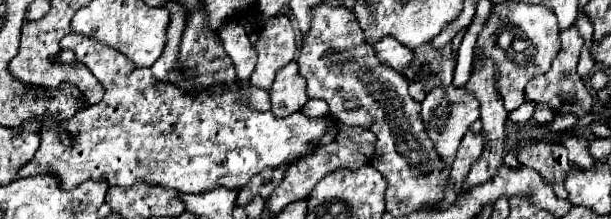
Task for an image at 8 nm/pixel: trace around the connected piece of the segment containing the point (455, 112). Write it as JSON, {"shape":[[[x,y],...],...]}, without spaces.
{"shape":[[[449,84],[445,88],[437,86],[435,90],[431,90],[427,94],[427,98],[421,102],[421,106],[423,106],[421,116],[423,116],[423,122],[425,122],[427,134],[431,136],[433,144],[435,144],[435,150],[439,152],[439,156],[443,158],[443,162],[453,164],[455,152],[459,148],[461,138],[465,136],[465,132],[469,130],[469,126],[481,116],[479,114],[479,100],[475,100],[473,92],[469,92],[467,88],[457,88],[457,86]]]}

